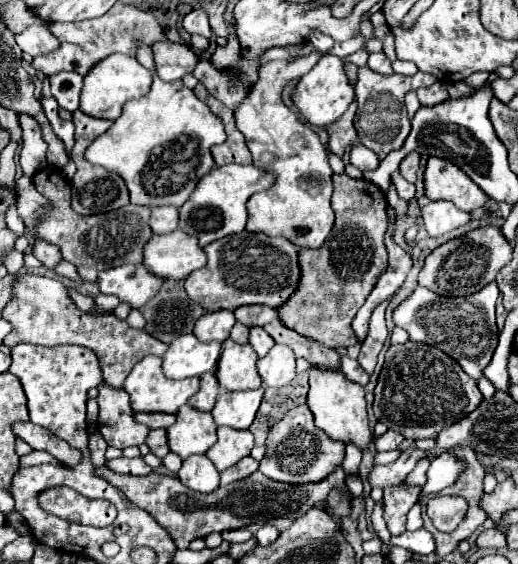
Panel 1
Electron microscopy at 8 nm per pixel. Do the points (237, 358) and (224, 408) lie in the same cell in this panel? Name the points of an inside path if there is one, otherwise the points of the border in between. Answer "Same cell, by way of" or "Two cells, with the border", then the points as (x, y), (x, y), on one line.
Two cells, with the border (221, 388), (231, 392), (238, 392), (247, 390), (258, 390), (263, 386)

